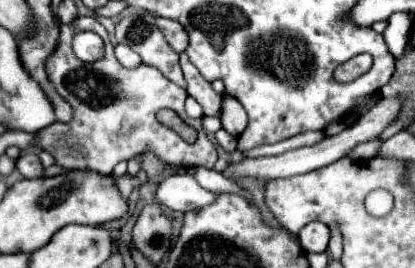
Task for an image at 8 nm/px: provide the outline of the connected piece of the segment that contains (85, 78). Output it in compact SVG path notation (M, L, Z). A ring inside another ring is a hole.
M78 17L72 25L60 25L60 39L58 45L54 49L54 53L46 59L46 75L50 79L50 83L54 85L54 89L70 103L72 107L72 119L68 123L60 123L60 125L48 125L42 131L38 131L34 135L34 145L48 151L54 159L56 165L64 167L64 169L96 169L102 175L112 173L114 165L122 159L132 159L138 153L144 153L146 149L150 149L160 161L170 163L170 165L184 165L184 167L206 167L212 169L218 155L216 155L216 147L214 143L208 139L206 131L202 129L202 121L200 119L190 119L184 111L184 99L186 99L186 91L182 87L178 87L176 83L170 83L170 79L166 79L156 67L150 65L140 65L138 69L124 69L118 59L114 57L114 47L108 39L106 29L94 19L94 17ZM82 29L90 29L94 33L98 33L104 43L106 43L106 53L100 61L96 63L82 63L74 51L72 51L72 35L82 31ZM160 109L172 109L176 113L180 113L182 121L188 123L190 127L196 129L198 139L196 143L186 143L180 135L176 135L172 129L164 127L162 123L158 123L156 113Z

